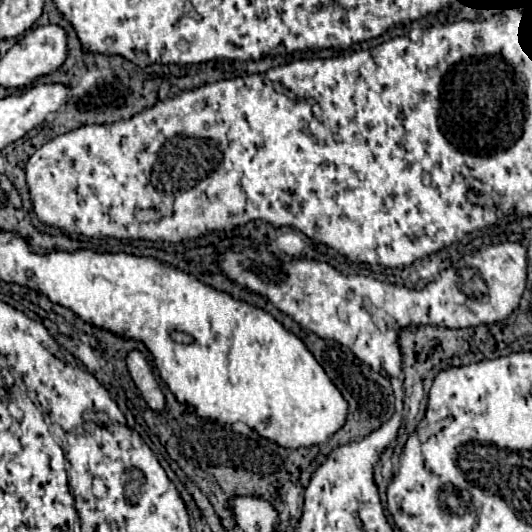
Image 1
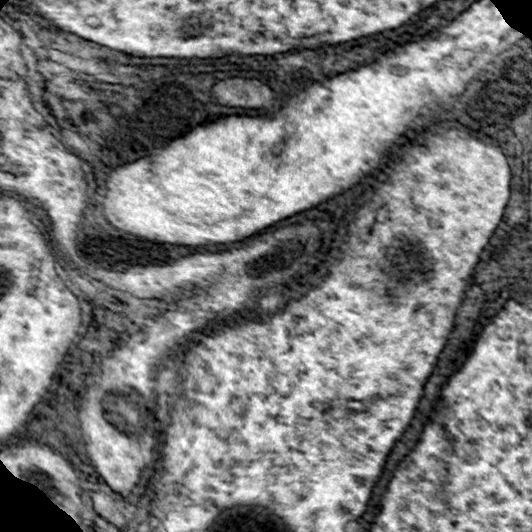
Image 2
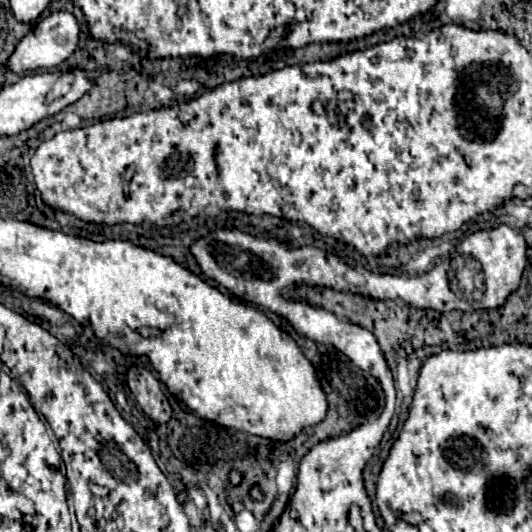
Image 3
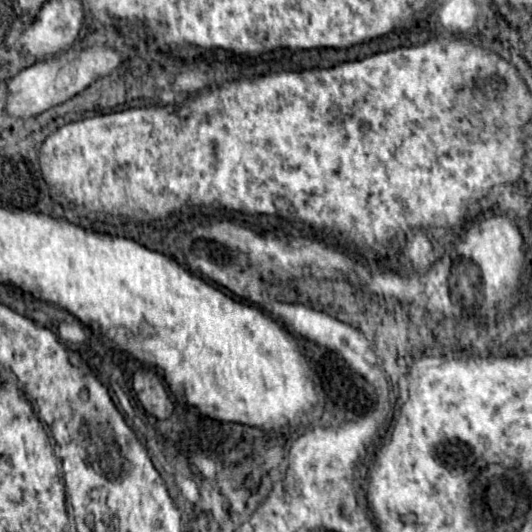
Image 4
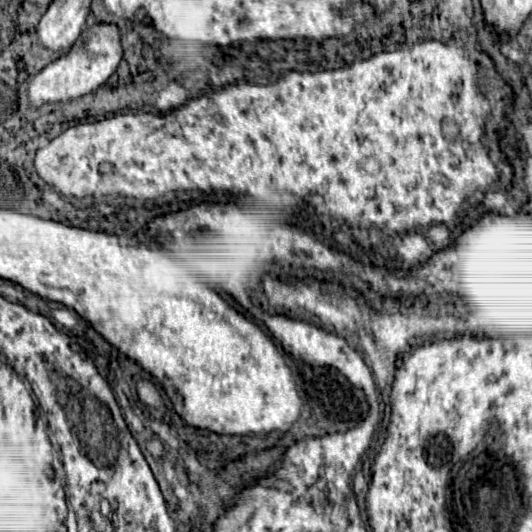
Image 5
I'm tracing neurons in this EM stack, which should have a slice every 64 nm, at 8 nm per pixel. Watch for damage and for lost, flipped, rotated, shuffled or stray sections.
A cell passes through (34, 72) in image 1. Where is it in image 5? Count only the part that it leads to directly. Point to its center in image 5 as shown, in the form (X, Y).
(68, 17)

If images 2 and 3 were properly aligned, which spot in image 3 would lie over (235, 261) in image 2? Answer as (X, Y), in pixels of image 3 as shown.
(283, 298)

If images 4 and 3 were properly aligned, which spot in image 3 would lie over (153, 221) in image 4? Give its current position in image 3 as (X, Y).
(153, 222)

